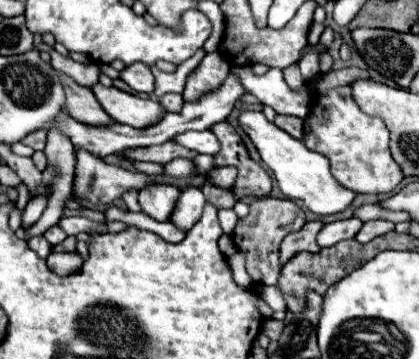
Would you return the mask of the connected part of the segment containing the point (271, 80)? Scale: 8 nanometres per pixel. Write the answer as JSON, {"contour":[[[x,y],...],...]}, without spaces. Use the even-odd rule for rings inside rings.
{"contour":[[[232,67],[232,71],[236,71],[246,91],[256,95],[262,105],[270,105],[276,109],[276,113],[296,115],[300,119],[308,115],[308,105],[310,105],[308,89],[306,87],[290,89],[280,69],[272,67],[264,73],[264,77],[254,75],[250,67]]]}

